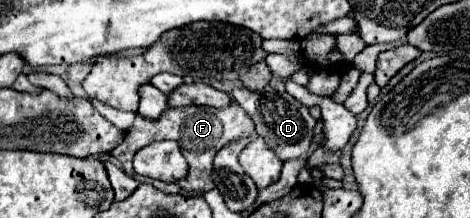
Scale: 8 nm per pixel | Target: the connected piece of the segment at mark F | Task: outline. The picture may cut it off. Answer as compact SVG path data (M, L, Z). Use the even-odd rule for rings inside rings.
M231 104L225 110L219 110L219 108L215 110L215 108L209 108L209 106L169 108L169 112L165 112L165 120L149 122L149 120L137 116L133 130L129 130L125 134L125 140L111 154L123 164L123 170L125 170L127 176L131 176L135 180L141 180L141 178L137 178L137 174L133 172L133 166L131 166L131 160L133 160L135 152L139 148L151 144L153 140L175 140L179 144L179 148L181 148L181 154L185 156L185 160L189 164L189 174L185 178L177 180L177 182L171 182L171 184L161 182L161 180L151 180L151 178L145 178L143 182L149 182L151 186L155 186L157 190L163 190L165 194L177 194L181 190L185 190L185 192L207 192L207 190L215 188L215 184L211 180L215 154L223 146L227 146L229 142L239 140L239 138L247 138L253 132L255 132L255 124L239 104Z

